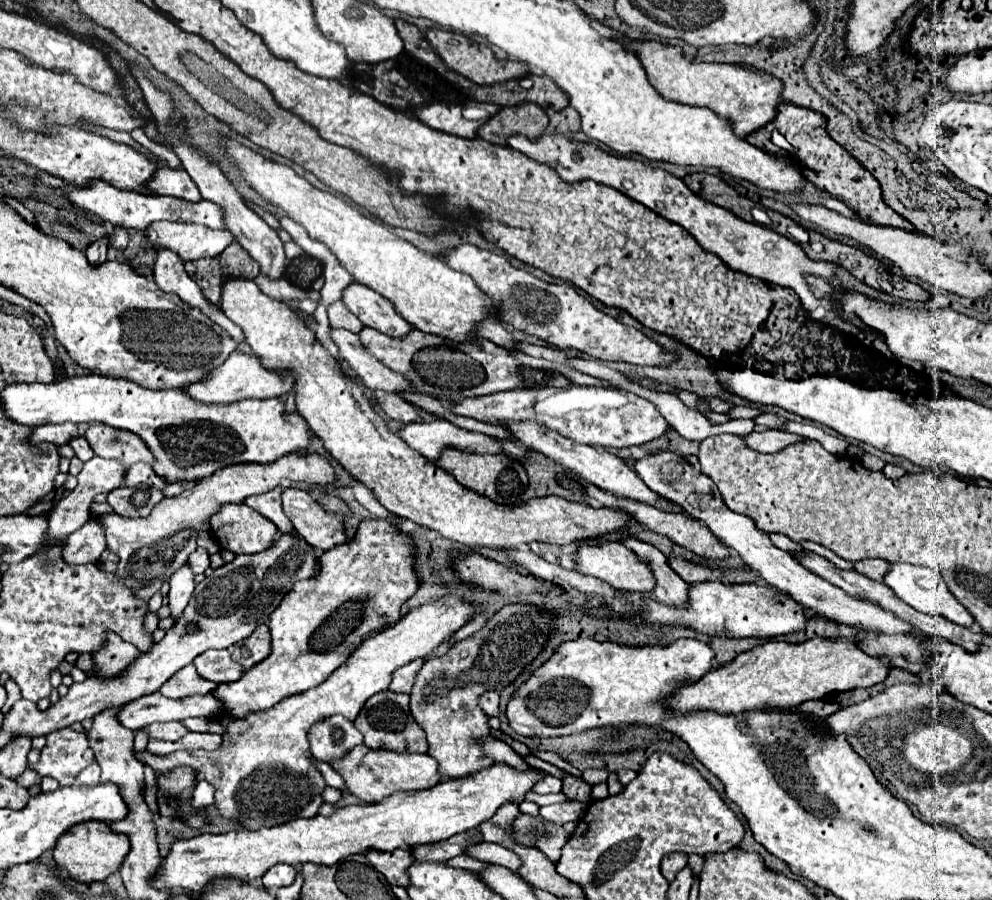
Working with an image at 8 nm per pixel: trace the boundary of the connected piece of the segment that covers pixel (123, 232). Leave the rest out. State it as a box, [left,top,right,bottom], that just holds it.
[110,226,128,248]

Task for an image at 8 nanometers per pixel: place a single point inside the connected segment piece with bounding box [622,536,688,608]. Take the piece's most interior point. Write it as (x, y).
(670, 590)

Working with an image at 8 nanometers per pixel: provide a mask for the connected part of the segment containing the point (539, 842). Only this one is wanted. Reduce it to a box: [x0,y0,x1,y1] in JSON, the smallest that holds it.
[512,814,570,862]

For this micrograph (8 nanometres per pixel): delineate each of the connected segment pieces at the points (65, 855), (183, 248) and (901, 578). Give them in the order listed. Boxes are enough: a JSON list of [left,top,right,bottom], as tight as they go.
[[54,820,130,882],[146,222,236,260],[884,564,974,626]]

